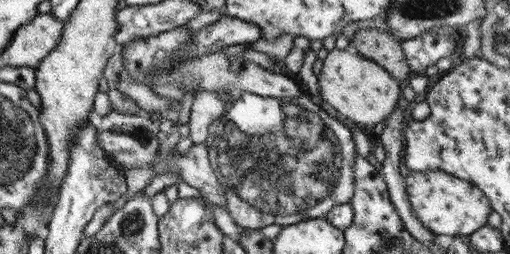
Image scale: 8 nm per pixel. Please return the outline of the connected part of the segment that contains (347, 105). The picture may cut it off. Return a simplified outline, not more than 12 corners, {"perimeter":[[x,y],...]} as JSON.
{"perimeter":[[332,49],[319,97],[349,123],[376,125],[400,84],[360,54]]}

